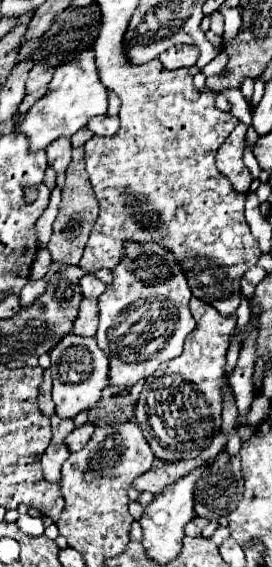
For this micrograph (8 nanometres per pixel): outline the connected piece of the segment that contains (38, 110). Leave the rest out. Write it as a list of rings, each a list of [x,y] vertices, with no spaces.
[[[81,51],[73,61],[55,69],[55,75],[47,87],[49,91],[31,107],[19,125],[19,133],[25,133],[31,141],[31,149],[45,149],[59,137],[71,137],[87,125],[95,115],[107,113],[107,89],[99,79],[95,65],[95,51]]]

